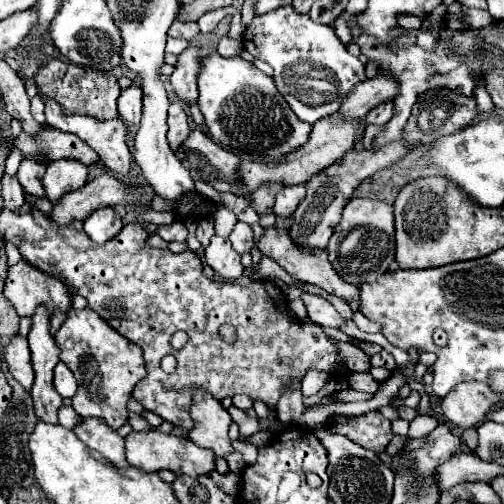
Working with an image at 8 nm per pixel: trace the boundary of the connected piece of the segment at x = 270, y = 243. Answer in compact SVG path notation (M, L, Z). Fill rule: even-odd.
M270 227L264 231L264 235L258 241L258 249L262 251L262 255L272 257L284 271L288 271L292 277L296 277L298 281L306 281L312 285L322 287L324 291L340 297L342 301L360 301L360 285L352 285L346 283L330 265L328 261L328 251L300 251L300 247L296 247L292 243L292 239L288 239L288 231L286 229L276 229Z

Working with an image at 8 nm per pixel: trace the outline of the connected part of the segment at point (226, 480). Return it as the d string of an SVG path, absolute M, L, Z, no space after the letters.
M217 471L210 473L209 477L227 494L237 496L240 490L241 474L229 472L221 475Z

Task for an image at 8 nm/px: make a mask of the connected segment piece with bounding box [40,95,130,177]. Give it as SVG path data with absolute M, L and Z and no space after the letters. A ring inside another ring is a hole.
M40 95L44 105L46 105L46 123L58 131L66 131L66 133L74 133L78 135L88 147L92 147L100 161L104 161L104 165L114 173L114 175L126 175L130 169L130 151L124 143L124 135L126 135L126 127L124 123L120 123L120 119L110 119L110 121L98 121L94 117L80 117L80 115L66 115L64 109L60 107L60 103L48 95Z

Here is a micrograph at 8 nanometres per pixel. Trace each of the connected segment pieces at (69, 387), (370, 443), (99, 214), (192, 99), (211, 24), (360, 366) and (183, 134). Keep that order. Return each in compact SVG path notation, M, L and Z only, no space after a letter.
M58 363L54 369L54 387L62 397L74 397L78 391L78 383L64 363Z
M378 411L360 415L358 419L348 421L348 423L334 421L330 427L332 427L332 431L346 435L348 439L360 443L362 447L374 449L376 453L382 453L386 449L386 445L390 443L390 439L394 437L394 433L390 435L390 421L386 417L382 417Z
M110 207L94 211L84 221L84 231L92 239L92 243L96 243L96 245L104 245L106 241L114 239L122 227L124 225L122 225L120 215L116 213L116 209L110 209Z
M190 45L178 55L176 69L170 75L170 83L176 91L176 95L186 103L196 103L196 97L198 97L198 87L196 87L198 71L200 71L200 47Z
M234 6L225 7L222 9L208 11L208 13L205 13L197 21L200 31L202 33L212 32L224 17L228 15L233 15L233 7Z
M340 341L340 355L344 355L350 371L366 371L370 369L370 357L364 351L358 351L358 347L342 343Z
M172 101L170 109L168 109L168 143L170 147L176 151L180 147L180 143L188 137L190 131L190 123L188 123L188 115L186 109L180 101Z

